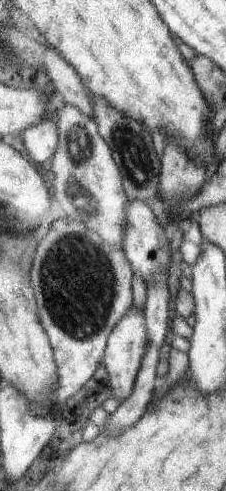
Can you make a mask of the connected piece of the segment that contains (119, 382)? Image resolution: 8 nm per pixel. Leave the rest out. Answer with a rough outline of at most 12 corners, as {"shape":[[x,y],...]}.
{"shape":[[132,305],[104,357],[112,397],[132,395],[148,355],[145,307]]}

